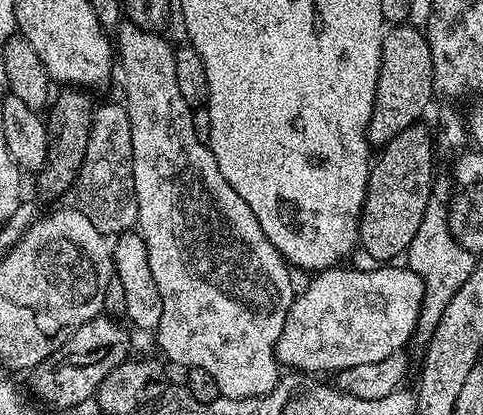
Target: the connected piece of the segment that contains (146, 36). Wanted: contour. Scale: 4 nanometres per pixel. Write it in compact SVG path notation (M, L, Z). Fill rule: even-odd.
M131 23L121 24L115 30L114 41L118 48L118 69L124 72L124 98L123 104L130 115L130 135L132 136L132 178L134 179L134 195L136 196L136 229L146 245L146 255L150 255L150 271L154 274L154 283L158 287L158 295L162 295L162 319L154 330L156 345L165 353L163 356L169 362L187 368L201 368L213 378L218 385L221 397L246 399L247 397L261 397L269 393L280 381L282 366L276 360L276 344L282 334L283 324L286 323L288 308L292 305L294 290L292 291L292 277L289 266L280 252L266 239L262 227L258 227L258 219L254 219L254 211L246 207L242 195L226 183L222 171L218 171L218 163L214 159L208 142L198 139L194 135L192 110L193 106L182 99L182 91L178 91L178 75L174 55L176 54L173 42L168 42L160 33L148 33L142 27Z

